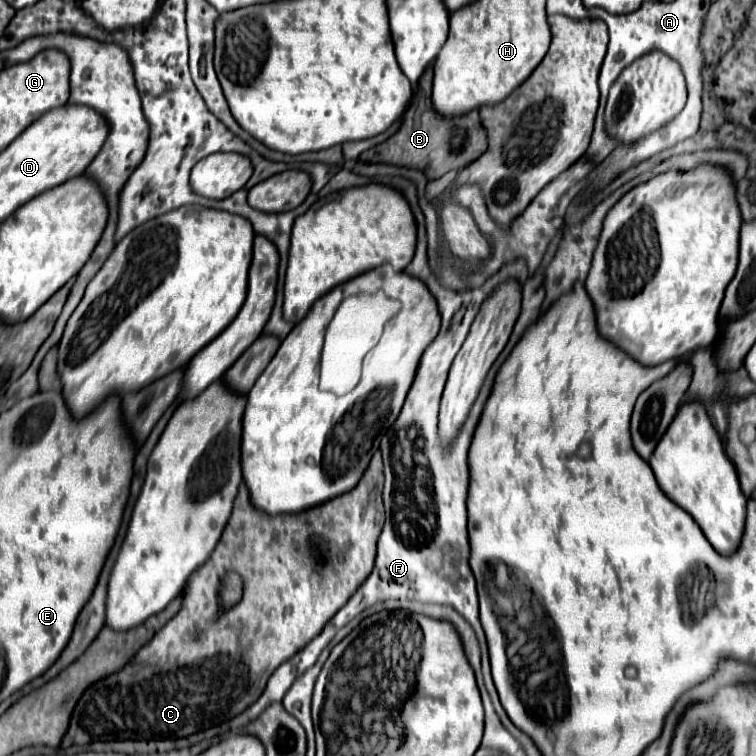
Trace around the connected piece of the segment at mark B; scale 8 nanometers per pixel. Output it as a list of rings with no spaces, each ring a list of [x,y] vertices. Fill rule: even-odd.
[[[429,66],[415,86],[413,100],[403,114],[403,122],[399,130],[379,146],[363,152],[359,156],[361,162],[389,162],[399,166],[413,166],[423,170],[427,178],[433,180],[449,170],[465,168],[475,158],[479,158],[483,150],[487,150],[487,136],[479,122],[479,110],[471,110],[471,114],[465,114],[461,118],[449,118],[449,120],[447,116],[441,116],[431,102],[431,76],[433,76],[433,68]]]

